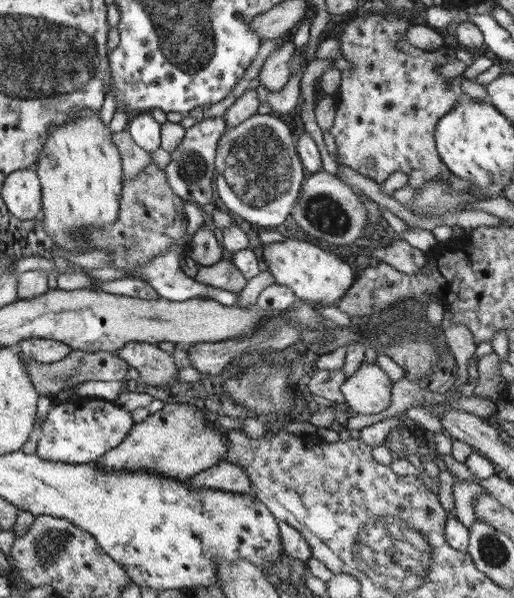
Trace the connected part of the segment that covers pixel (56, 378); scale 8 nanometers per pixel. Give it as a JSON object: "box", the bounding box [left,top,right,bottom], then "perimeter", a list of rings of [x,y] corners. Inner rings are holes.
{"box":[18,350,130,394],"perimeter":[[[73,350],[68,357],[64,357],[57,363],[44,364],[32,360],[24,354],[18,352],[18,357],[22,359],[22,363],[26,365],[31,377],[33,386],[39,394],[58,394],[60,391],[66,390],[68,386],[79,384],[80,382],[98,382],[115,384],[127,377],[130,366],[126,361],[118,356],[118,351],[98,351],[96,353]]]}

